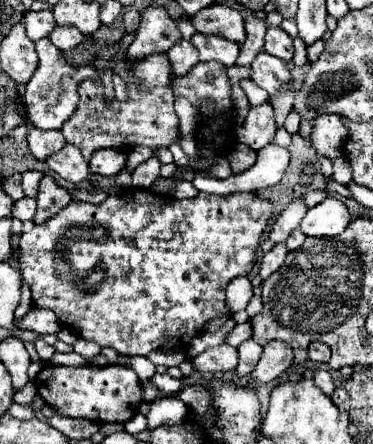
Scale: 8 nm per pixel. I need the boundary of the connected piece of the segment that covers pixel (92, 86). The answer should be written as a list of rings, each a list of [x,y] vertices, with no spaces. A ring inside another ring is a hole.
[[[118,42],[112,46],[102,48],[92,60],[92,68],[100,70],[100,74],[106,72],[108,62],[128,88],[128,100],[108,102],[104,98],[104,86],[100,80],[84,80],[78,86],[78,108],[74,116],[62,126],[62,134],[54,130],[28,130],[28,150],[36,160],[46,160],[48,156],[56,154],[64,146],[64,138],[68,144],[76,144],[82,150],[82,156],[86,160],[92,158],[92,154],[100,148],[134,148],[134,146],[170,146],[180,140],[180,128],[178,128],[178,116],[174,112],[174,94],[170,90],[170,62],[166,54],[150,54],[148,58],[142,58],[140,62],[112,62],[118,54]]]

